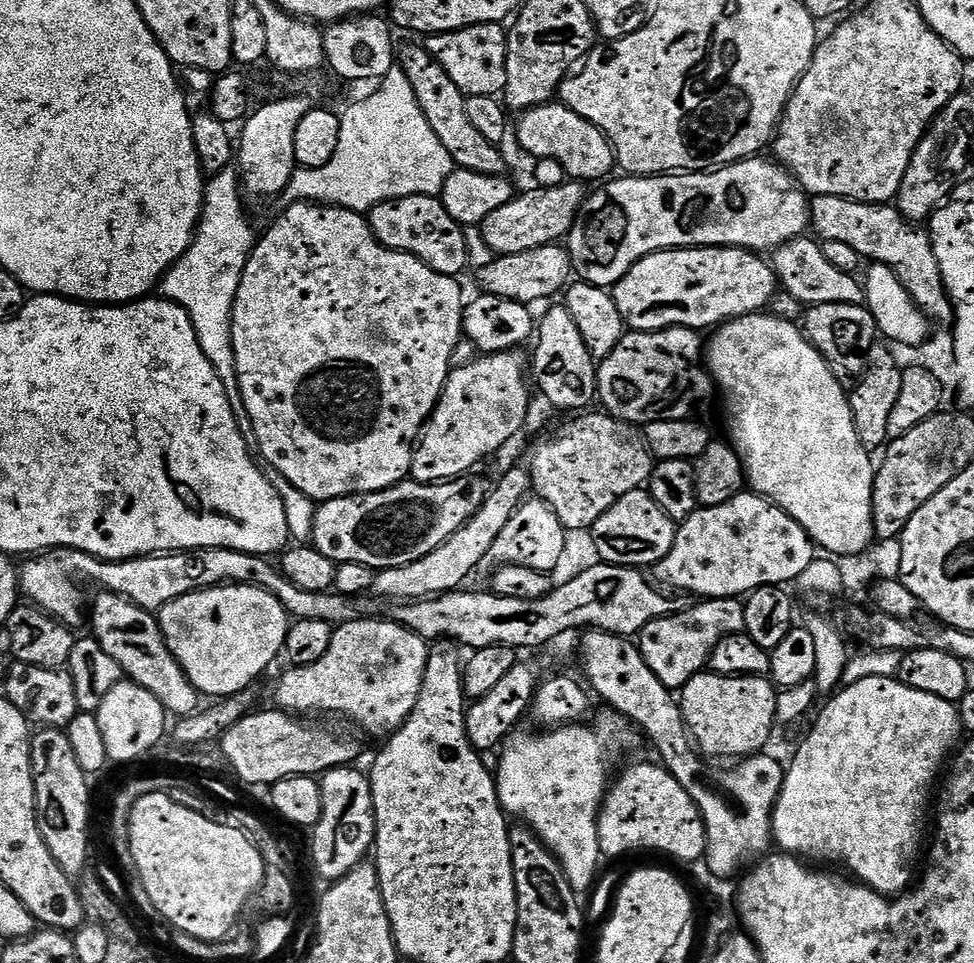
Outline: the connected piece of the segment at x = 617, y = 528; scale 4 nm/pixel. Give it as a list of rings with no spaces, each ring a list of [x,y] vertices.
[[[636,488],[630,494],[618,498],[618,502],[614,502],[614,506],[610,506],[610,510],[606,510],[602,518],[598,518],[596,525],[590,529],[590,536],[600,555],[597,557],[603,563],[644,570],[647,569],[647,564],[648,567],[655,566],[662,558],[666,558],[666,554],[670,554],[677,527],[677,521],[668,517],[666,510],[662,510],[662,506],[654,502],[647,490]]]

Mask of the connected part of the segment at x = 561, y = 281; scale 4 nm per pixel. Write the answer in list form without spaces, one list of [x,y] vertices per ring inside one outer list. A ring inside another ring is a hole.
[[[555,243],[526,250],[522,254],[496,256],[489,264],[481,266],[476,280],[480,283],[481,293],[498,298],[510,298],[514,302],[532,306],[535,305],[535,300],[548,300],[555,292],[563,293],[573,276],[572,259],[559,243]]]

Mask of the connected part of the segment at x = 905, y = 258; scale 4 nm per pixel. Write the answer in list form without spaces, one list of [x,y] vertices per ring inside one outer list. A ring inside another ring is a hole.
[[[812,196],[810,200],[810,224],[821,241],[846,242],[858,250],[868,262],[885,264],[898,274],[898,282],[906,286],[910,298],[926,313],[929,321],[951,325],[954,320],[952,299],[944,291],[942,274],[938,270],[938,258],[934,258],[934,246],[929,229],[910,222],[891,203],[863,204],[841,196]]]

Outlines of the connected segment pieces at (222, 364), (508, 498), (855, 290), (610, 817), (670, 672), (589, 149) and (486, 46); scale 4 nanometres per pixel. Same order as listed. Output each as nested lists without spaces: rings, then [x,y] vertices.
[[[235,171],[219,172],[207,181],[204,211],[200,214],[196,236],[186,254],[182,254],[182,258],[178,258],[178,262],[174,262],[165,274],[162,296],[182,306],[182,310],[190,314],[190,322],[194,322],[194,330],[202,346],[202,354],[210,358],[210,366],[214,366],[218,378],[222,378],[222,386],[226,386],[226,398],[230,398],[230,410],[234,410],[234,418],[242,434],[251,437],[252,419],[250,414],[246,414],[246,402],[242,402],[232,341],[232,311],[240,275],[246,270],[246,262],[258,239],[258,232],[252,229],[244,213],[243,199],[242,184]]]
[[[527,467],[512,468],[489,491],[482,507],[471,516],[438,550],[430,550],[426,558],[418,558],[418,562],[410,562],[406,566],[382,568],[376,573],[376,581],[371,591],[381,600],[399,602],[401,600],[424,600],[428,596],[441,596],[447,592],[457,591],[460,584],[472,571],[483,565],[490,546],[502,534],[506,522],[520,505],[524,503],[532,486],[532,474]]]
[[[807,235],[796,240],[786,242],[774,249],[770,256],[772,271],[775,272],[777,281],[782,282],[782,288],[789,292],[798,303],[803,306],[813,304],[864,304],[864,285],[851,272],[837,270],[826,258],[823,247],[815,239],[808,240]]]
[[[659,763],[632,764],[613,779],[600,807],[600,850],[605,857],[653,848],[676,860],[700,860],[708,848],[706,826],[694,798]]]
[[[739,599],[706,600],[696,602],[693,608],[685,607],[671,616],[650,622],[638,633],[638,647],[646,666],[654,670],[658,682],[669,690],[679,690],[690,678],[709,667],[712,651],[722,638],[744,631],[746,614]]]
[[[559,102],[540,104],[528,109],[517,120],[520,121],[517,124],[515,121],[514,124],[514,140],[516,136],[521,150],[529,152],[536,160],[554,158],[562,162],[565,177],[576,182],[589,182],[588,180],[603,181],[613,175],[617,167],[616,152],[606,133],[586,118],[574,114],[574,110],[566,105]]]
[[[503,23],[475,24],[453,32],[437,32],[427,37],[426,47],[465,96],[499,97],[506,86],[508,32],[504,27]]]

